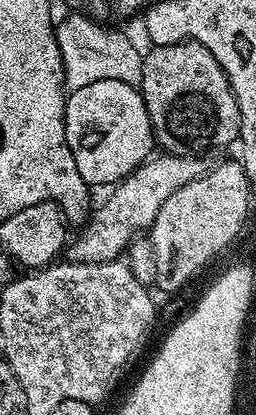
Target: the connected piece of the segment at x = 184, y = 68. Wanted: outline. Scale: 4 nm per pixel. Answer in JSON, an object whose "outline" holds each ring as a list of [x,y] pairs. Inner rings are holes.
{"outline":[[[189,38],[175,39],[172,44],[155,44],[143,55],[143,78],[140,91],[157,147],[171,156],[209,153],[209,148],[222,148],[238,140],[238,107],[232,86],[216,58],[200,42]]]}

